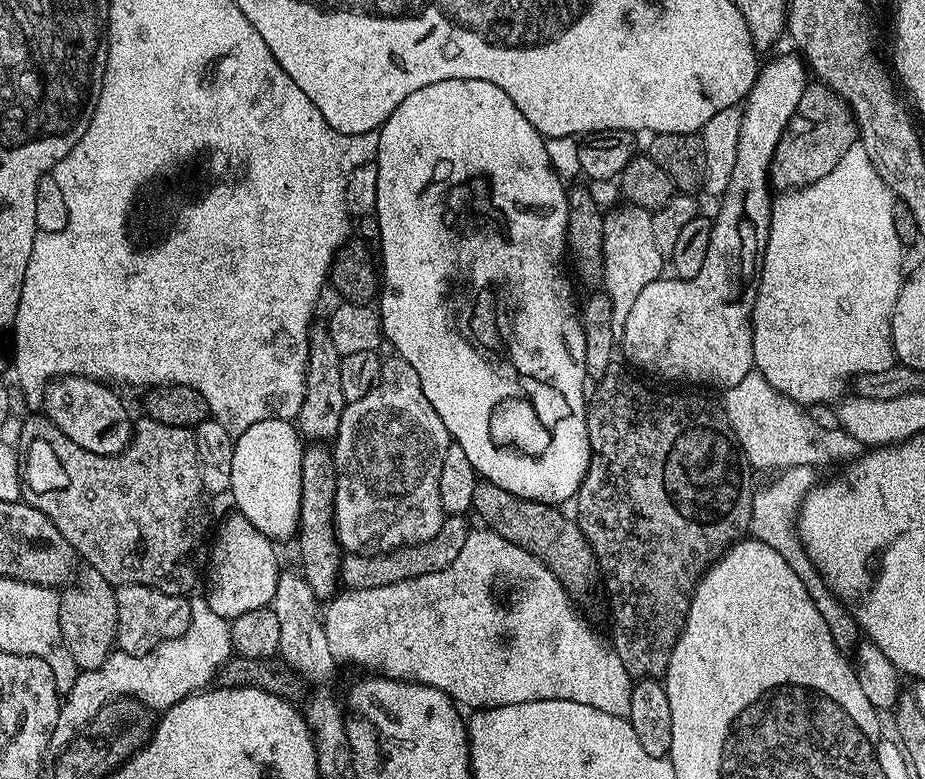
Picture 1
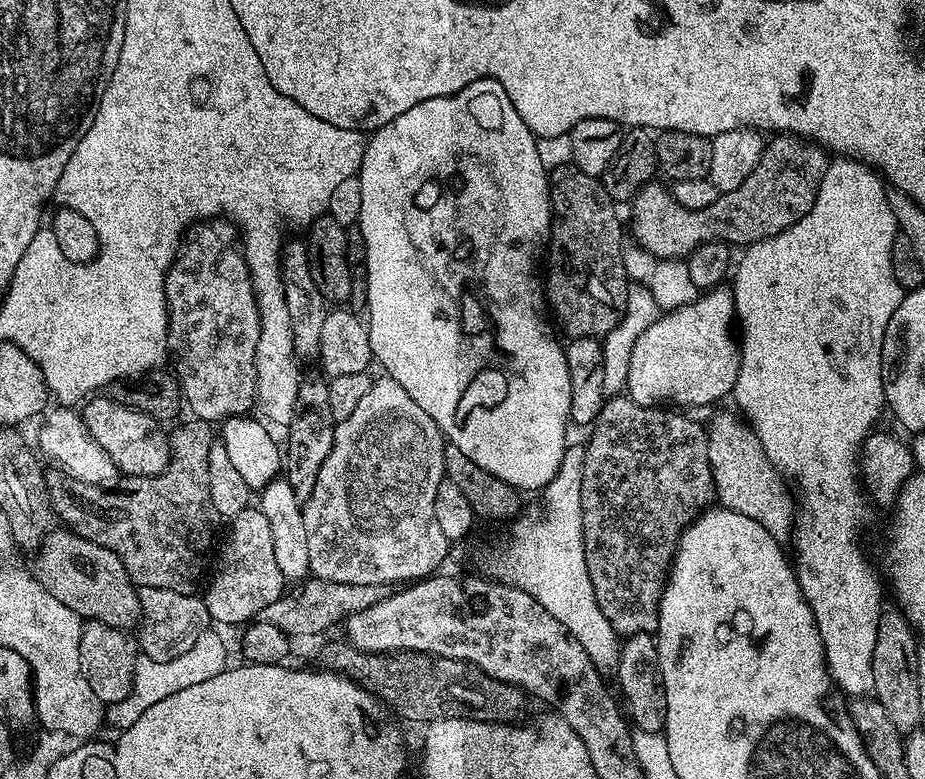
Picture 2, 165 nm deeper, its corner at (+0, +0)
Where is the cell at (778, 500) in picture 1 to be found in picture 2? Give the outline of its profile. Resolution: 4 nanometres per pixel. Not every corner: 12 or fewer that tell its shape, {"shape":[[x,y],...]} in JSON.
{"shape":[[743,417],[706,428],[723,507],[781,544],[796,520],[783,477]]}

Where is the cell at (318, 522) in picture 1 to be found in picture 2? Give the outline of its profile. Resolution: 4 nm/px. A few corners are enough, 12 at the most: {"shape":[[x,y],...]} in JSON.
{"shape":[[301,379],[282,472],[299,498],[334,446],[328,380]]}

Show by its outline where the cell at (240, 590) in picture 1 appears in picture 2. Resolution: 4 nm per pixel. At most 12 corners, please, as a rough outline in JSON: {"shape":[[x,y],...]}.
{"shape":[[259,507],[231,517],[202,599],[220,624],[247,625],[285,595]]}

